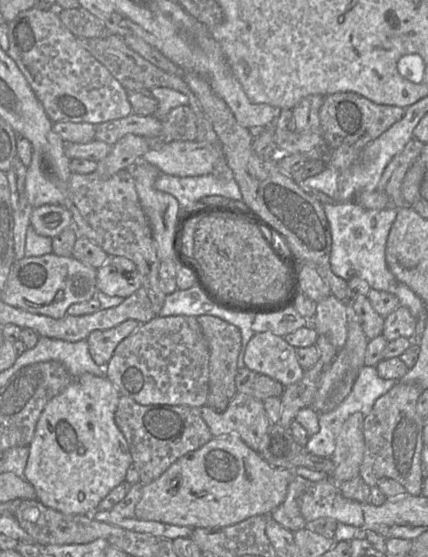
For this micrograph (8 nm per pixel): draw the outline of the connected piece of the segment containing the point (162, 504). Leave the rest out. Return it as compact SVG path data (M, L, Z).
M236 434L213 437L201 448L173 463L159 478L142 486L135 518L195 528L222 528L250 517L270 515L285 500L294 470L274 468Z

